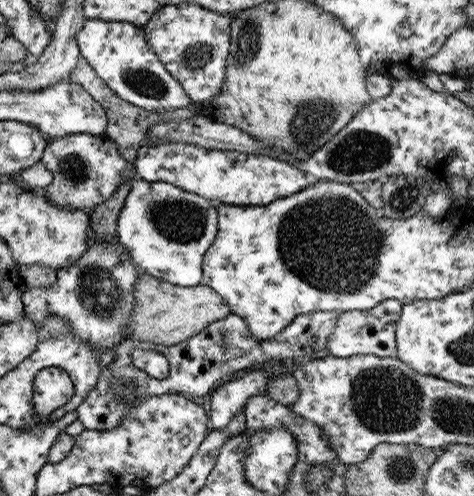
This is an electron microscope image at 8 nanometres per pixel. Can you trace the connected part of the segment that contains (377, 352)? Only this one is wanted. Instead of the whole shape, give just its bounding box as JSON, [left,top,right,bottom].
[328,299,403,358]

